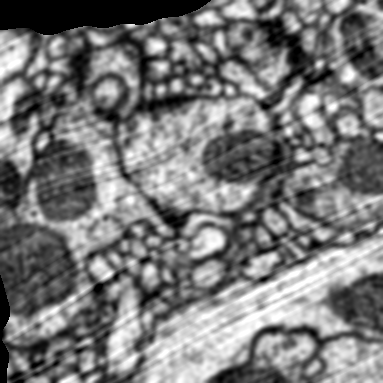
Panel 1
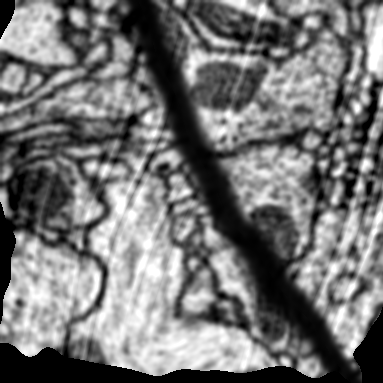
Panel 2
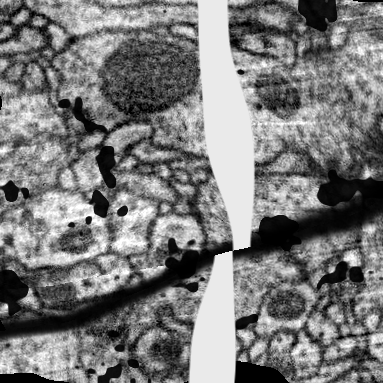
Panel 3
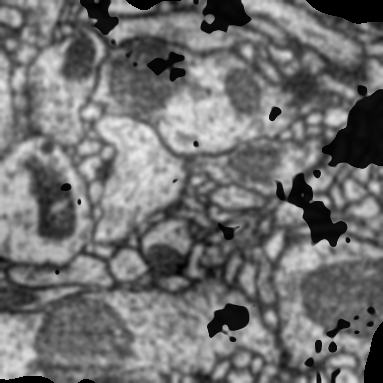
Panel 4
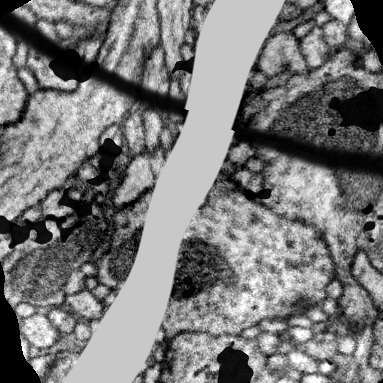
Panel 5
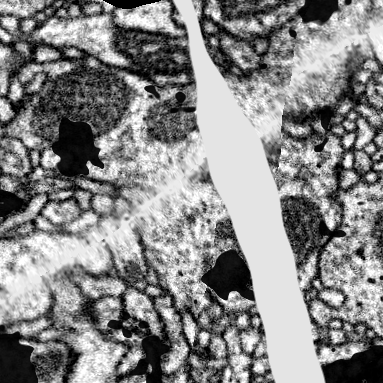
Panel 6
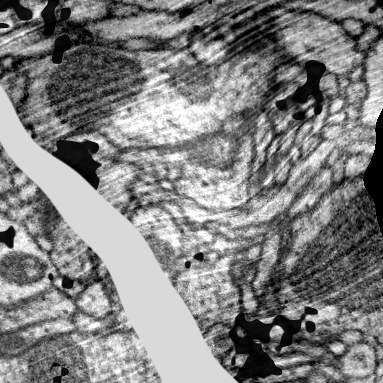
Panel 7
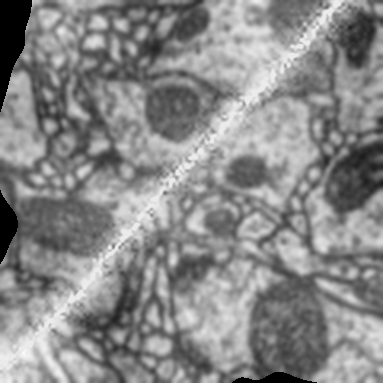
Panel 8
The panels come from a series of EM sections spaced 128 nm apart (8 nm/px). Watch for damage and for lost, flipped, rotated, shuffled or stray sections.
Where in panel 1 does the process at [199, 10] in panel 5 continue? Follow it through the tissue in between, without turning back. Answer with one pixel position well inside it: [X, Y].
[88, 363]

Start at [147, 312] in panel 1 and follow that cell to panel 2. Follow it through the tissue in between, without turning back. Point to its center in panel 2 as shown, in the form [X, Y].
[88, 99]

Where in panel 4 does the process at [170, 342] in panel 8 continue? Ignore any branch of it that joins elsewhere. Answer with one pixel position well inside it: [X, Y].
[240, 378]

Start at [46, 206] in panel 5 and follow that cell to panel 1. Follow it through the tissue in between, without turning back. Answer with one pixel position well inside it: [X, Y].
[320, 232]

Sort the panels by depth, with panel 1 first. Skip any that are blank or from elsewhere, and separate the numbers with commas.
1, 5, 2, 6, 3, 7, 4, 8

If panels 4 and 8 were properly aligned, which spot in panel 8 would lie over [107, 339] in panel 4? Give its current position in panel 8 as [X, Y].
[275, 326]

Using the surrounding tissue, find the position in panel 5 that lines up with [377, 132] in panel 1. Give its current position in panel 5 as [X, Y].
[36, 314]

